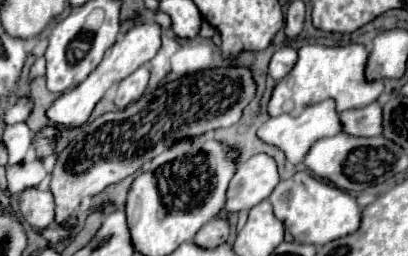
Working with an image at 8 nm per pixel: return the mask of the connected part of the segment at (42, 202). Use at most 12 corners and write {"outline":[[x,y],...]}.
{"outline":[[48,190],[20,194],[28,224],[44,230],[54,224],[54,198]]}

